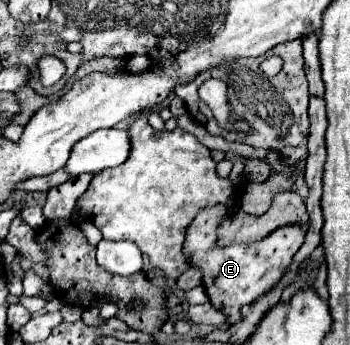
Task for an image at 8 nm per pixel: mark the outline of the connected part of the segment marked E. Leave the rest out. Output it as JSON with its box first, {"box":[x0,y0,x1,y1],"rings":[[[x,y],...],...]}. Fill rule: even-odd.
{"box":[182,204,306,324],"rings":[[[216,204],[214,208],[198,210],[196,218],[186,228],[186,240],[182,252],[186,254],[190,266],[202,272],[202,286],[206,288],[210,304],[226,316],[228,324],[234,324],[242,318],[240,316],[242,304],[254,302],[282,278],[282,274],[290,266],[292,256],[304,244],[306,230],[300,224],[286,224],[276,228],[258,242],[230,244],[220,248],[216,246],[216,240],[218,240],[218,228],[228,218],[226,210],[228,210],[226,204]]]}

